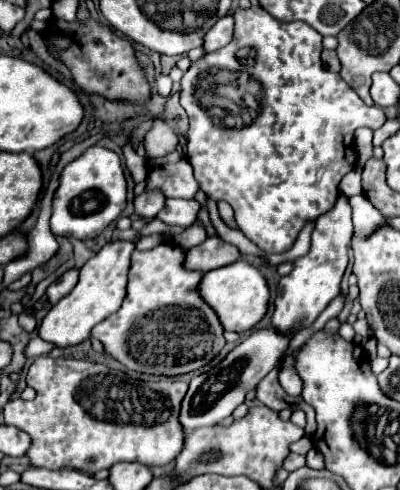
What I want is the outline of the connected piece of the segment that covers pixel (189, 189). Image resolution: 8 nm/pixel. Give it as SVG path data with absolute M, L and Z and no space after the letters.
M178 151L168 153L166 157L146 159L146 165L148 165L146 191L152 189L152 191L158 191L158 193L164 193L166 199L170 199L170 197L186 197L186 199L194 199L194 195L196 195L198 189L200 189L198 181L196 181L194 175L192 175L192 167L190 167L190 163L188 163L186 157L184 157L182 153L178 153Z

